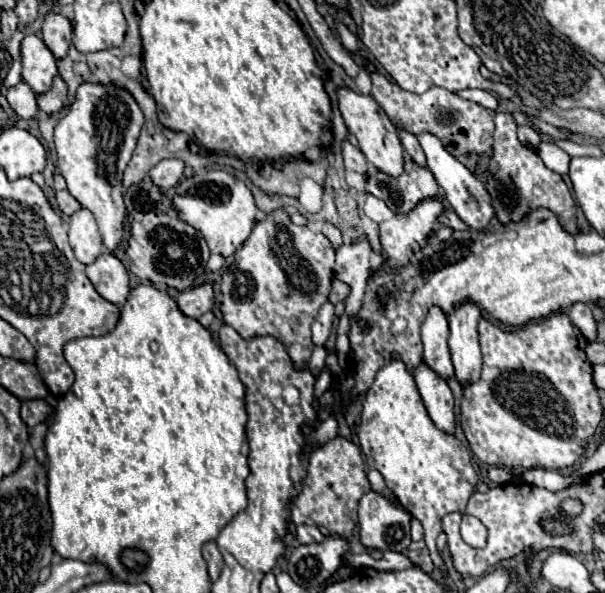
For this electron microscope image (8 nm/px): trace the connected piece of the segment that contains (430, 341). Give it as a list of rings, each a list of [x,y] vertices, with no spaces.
[[[432,307],[422,323],[422,343],[424,343],[424,361],[444,379],[454,375],[454,365],[448,347],[448,319],[440,307]]]

